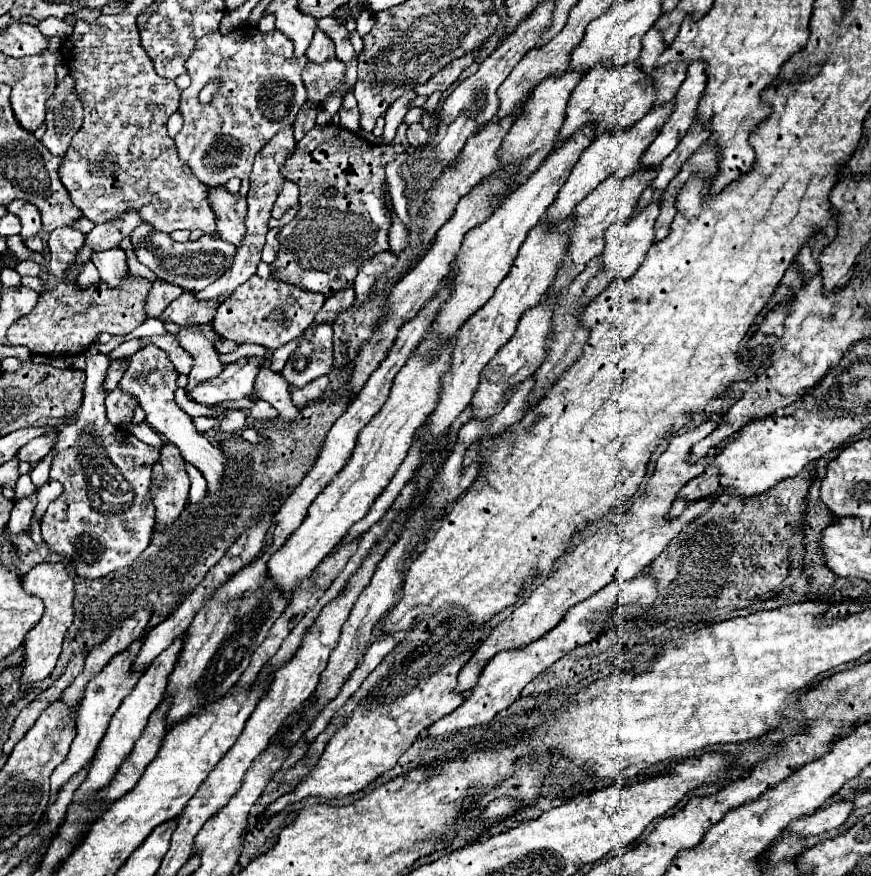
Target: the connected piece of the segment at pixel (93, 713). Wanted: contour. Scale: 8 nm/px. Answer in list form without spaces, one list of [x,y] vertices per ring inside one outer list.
[[[132,646],[132,650],[124,650],[124,654],[120,654],[118,658],[112,658],[112,662],[108,662],[108,666],[86,686],[86,696],[78,708],[78,718],[76,718],[76,736],[70,744],[70,752],[66,754],[64,762],[56,766],[56,770],[52,772],[50,778],[50,802],[56,802],[56,796],[60,792],[60,788],[76,774],[80,772],[92,758],[92,754],[96,752],[96,746],[100,744],[100,738],[104,736],[104,730],[108,728],[110,718],[114,716],[114,712],[118,710],[118,706],[122,704],[122,700],[132,692],[132,688],[136,686],[138,678],[130,678],[132,674],[128,674],[128,666],[132,666],[136,654],[138,654],[140,646]]]

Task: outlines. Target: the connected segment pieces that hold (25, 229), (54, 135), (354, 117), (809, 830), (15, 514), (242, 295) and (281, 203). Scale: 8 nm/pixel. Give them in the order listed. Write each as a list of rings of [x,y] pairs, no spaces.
[[[24,200],[12,202],[12,206],[6,206],[6,210],[16,214],[22,220],[22,232],[20,232],[22,240],[32,238],[40,232],[40,214],[38,214],[36,206],[32,206],[30,202],[24,202]]]
[[[66,76],[46,102],[46,134],[42,144],[54,154],[64,156],[74,134],[82,126],[82,106],[74,92],[74,78]]]
[[[340,110],[340,124],[352,132],[358,132],[360,126],[358,126],[358,110]]]
[[[838,800],[832,806],[820,808],[812,814],[792,822],[792,826],[788,826],[788,830],[796,832],[800,836],[814,836],[814,834],[822,834],[824,830],[834,830],[848,820],[852,808],[854,808],[854,802],[848,802],[848,800],[840,802]]]
[[[36,494],[32,498],[24,498],[24,500],[18,500],[14,504],[12,514],[10,514],[10,522],[6,526],[6,530],[8,530],[10,536],[16,536],[16,534],[26,532],[30,528],[34,506],[36,506]]]
[[[252,276],[248,282],[240,286],[240,290],[236,290],[236,294],[232,294],[232,298],[224,300],[218,306],[212,326],[214,332],[222,338],[276,350],[278,346],[284,346],[286,342],[298,338],[304,332],[304,328],[312,324],[316,312],[324,306],[324,302],[326,298],[320,292],[302,290],[294,284],[276,278],[264,280],[260,276]]]
[[[286,180],[284,186],[282,186],[282,190],[280,190],[280,196],[278,196],[276,204],[274,204],[272,216],[274,216],[274,218],[282,218],[290,208],[294,208],[294,206],[298,204],[298,198],[300,198],[298,186],[296,186],[294,182]]]

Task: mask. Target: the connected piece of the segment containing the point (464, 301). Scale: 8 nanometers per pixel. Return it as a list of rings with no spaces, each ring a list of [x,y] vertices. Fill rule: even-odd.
[[[596,124],[582,126],[574,136],[564,140],[558,148],[554,148],[538,166],[536,172],[532,172],[524,184],[520,184],[508,198],[502,200],[502,204],[478,226],[474,226],[460,248],[460,254],[456,258],[456,264],[452,264],[452,270],[456,270],[456,290],[452,290],[452,298],[444,304],[444,310],[436,316],[436,332],[444,338],[454,336],[466,318],[470,318],[478,308],[482,308],[490,296],[494,294],[496,286],[506,278],[510,272],[510,266],[526,240],[526,234],[546,216],[548,206],[556,200],[558,190],[568,180],[574,164],[578,162],[582,150],[590,146],[594,138]]]

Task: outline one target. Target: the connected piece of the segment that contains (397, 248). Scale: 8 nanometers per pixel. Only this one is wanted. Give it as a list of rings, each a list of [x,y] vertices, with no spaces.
[[[392,222],[392,234],[390,234],[390,254],[400,254],[408,248],[408,230],[402,222]]]

